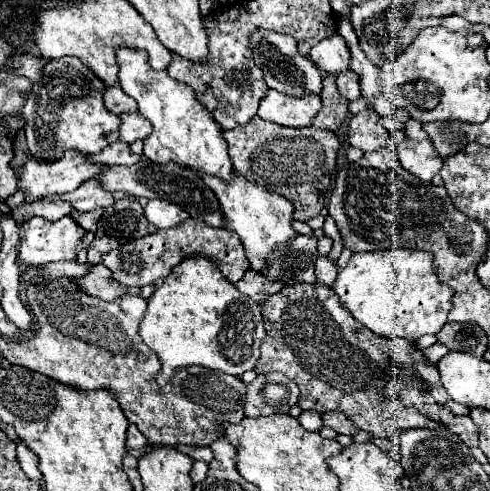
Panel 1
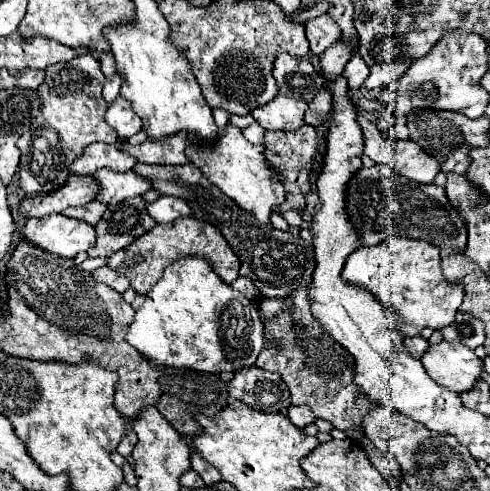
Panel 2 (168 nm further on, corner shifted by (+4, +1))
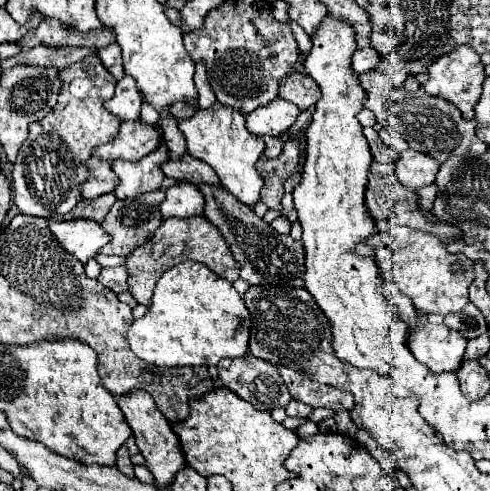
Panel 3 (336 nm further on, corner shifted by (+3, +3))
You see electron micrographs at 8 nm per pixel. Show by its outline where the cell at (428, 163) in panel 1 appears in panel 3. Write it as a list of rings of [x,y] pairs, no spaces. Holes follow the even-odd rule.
[[[414,150],[402,152],[400,160],[396,162],[398,180],[400,184],[404,184],[410,190],[420,190],[426,184],[432,184],[438,168],[440,164],[434,158],[422,152],[414,152]]]

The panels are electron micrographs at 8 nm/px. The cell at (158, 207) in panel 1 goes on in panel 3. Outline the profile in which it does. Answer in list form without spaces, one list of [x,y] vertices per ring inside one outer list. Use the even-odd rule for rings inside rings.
[[[180,182],[172,188],[166,190],[166,200],[160,204],[162,218],[178,216],[178,218],[188,218],[188,216],[198,216],[204,210],[204,196],[194,184],[190,182]]]

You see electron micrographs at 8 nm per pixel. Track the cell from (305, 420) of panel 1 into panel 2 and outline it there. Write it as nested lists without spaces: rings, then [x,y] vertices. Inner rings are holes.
[[[289,406],[287,416],[299,428],[303,428],[303,426],[307,426],[307,424],[311,424],[315,420],[313,412],[309,410],[309,406]]]

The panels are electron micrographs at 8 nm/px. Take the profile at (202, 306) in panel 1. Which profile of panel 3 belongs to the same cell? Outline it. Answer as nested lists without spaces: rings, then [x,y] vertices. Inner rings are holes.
[[[184,260],[158,280],[148,312],[140,320],[134,320],[128,330],[128,344],[140,360],[152,366],[216,366],[224,358],[242,358],[250,354],[250,324],[250,312],[246,304],[242,304],[242,296],[228,280],[222,280],[202,262]]]

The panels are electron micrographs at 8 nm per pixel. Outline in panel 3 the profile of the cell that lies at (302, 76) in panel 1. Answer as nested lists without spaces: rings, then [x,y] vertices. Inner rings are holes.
[[[290,72],[278,90],[278,96],[282,100],[294,102],[300,110],[310,108],[312,104],[318,102],[320,98],[320,88],[318,84],[314,84],[314,80],[310,80],[310,76],[306,76],[304,72]]]

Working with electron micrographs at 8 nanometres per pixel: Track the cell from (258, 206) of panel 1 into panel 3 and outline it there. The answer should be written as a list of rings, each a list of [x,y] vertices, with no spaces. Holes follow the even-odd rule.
[[[216,102],[210,110],[198,110],[192,118],[182,120],[178,128],[186,136],[190,156],[210,164],[224,188],[228,188],[240,202],[248,206],[260,202],[260,190],[264,188],[266,176],[256,168],[256,162],[262,154],[264,140],[256,138],[246,130],[244,116],[238,110]]]

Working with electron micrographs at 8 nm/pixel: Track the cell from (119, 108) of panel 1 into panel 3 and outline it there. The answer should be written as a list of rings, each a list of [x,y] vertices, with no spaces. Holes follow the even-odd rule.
[[[110,44],[106,48],[100,48],[98,50],[98,58],[102,60],[102,64],[106,66],[106,70],[116,78],[120,80],[124,76],[124,68],[122,68],[122,52],[118,48],[118,44]]]

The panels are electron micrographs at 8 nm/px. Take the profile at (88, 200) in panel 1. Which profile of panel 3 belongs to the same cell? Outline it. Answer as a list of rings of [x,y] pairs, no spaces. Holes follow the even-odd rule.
[[[162,146],[138,162],[124,162],[124,160],[112,162],[112,168],[120,178],[120,184],[114,190],[116,198],[124,200],[130,196],[140,196],[140,194],[158,190],[164,180],[160,164],[166,158],[168,158],[168,150]]]

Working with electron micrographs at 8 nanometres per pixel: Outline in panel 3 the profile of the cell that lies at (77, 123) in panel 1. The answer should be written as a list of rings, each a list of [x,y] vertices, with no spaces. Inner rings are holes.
[[[96,54],[72,64],[58,76],[62,80],[58,102],[48,116],[30,124],[30,134],[18,152],[12,172],[14,204],[22,214],[30,216],[52,218],[70,212],[80,200],[78,188],[88,174],[84,162],[96,146],[110,142],[120,128],[120,120],[104,108],[104,102],[114,94],[116,82]],[[84,76],[88,82],[80,80]]]

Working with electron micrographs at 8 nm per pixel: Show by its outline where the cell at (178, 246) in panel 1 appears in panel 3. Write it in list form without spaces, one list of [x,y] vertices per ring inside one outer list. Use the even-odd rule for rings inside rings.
[[[190,216],[190,218],[168,218],[162,222],[158,232],[142,244],[142,248],[136,248],[126,256],[126,270],[128,270],[128,286],[130,294],[136,298],[138,304],[148,306],[156,280],[172,266],[180,264],[182,260],[196,260],[206,264],[210,270],[214,270],[218,276],[222,276],[228,282],[238,280],[240,264],[234,260],[226,240],[218,232],[214,224],[210,224],[204,216]]]

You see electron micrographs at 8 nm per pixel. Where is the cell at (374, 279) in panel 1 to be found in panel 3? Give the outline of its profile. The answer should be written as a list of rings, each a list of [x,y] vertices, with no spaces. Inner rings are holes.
[[[394,226],[376,234],[380,234],[380,240],[378,236],[364,240],[356,248],[356,254],[372,256],[384,276],[390,278],[402,294],[412,298],[418,312],[448,316],[460,312],[462,306],[468,304],[468,286],[474,280],[472,260],[464,254],[448,252],[440,238],[406,226]]]

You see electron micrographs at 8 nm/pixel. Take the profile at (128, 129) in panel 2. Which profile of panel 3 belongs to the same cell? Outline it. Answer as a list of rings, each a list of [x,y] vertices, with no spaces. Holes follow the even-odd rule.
[[[124,76],[116,84],[114,96],[104,104],[104,108],[120,122],[136,122],[140,118],[140,106],[142,106],[142,98],[130,76]]]

